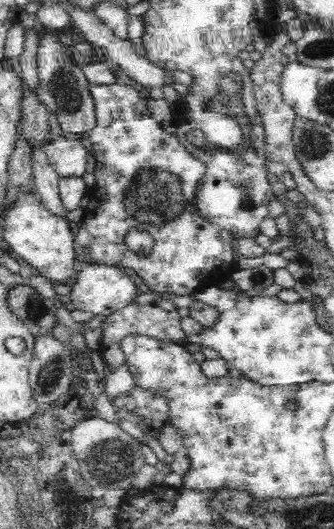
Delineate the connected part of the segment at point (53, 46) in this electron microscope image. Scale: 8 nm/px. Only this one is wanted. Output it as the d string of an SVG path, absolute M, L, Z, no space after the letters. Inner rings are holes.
M40 31L38 43L38 85L36 93L39 100L56 115L63 133L83 134L87 136L96 127L95 99L90 90L91 83L87 80L83 68L75 62L70 48L60 43L56 33Z

